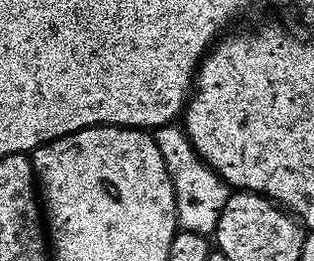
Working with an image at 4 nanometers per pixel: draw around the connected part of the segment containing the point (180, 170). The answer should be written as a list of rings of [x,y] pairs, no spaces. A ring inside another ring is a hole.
[[[176,122],[168,123],[156,128],[152,132],[152,137],[155,145],[159,145],[159,154],[163,156],[163,165],[167,165],[167,173],[171,177],[171,185],[175,193],[175,205],[177,206],[178,228],[182,231],[212,236],[213,230],[219,225],[219,217],[223,214],[223,205],[227,205],[231,194],[229,184],[226,183],[222,175],[215,173],[215,169],[211,169],[211,165],[207,165],[207,161],[203,161],[203,157],[197,155],[196,149],[193,148],[187,137],[184,126],[178,125]]]

